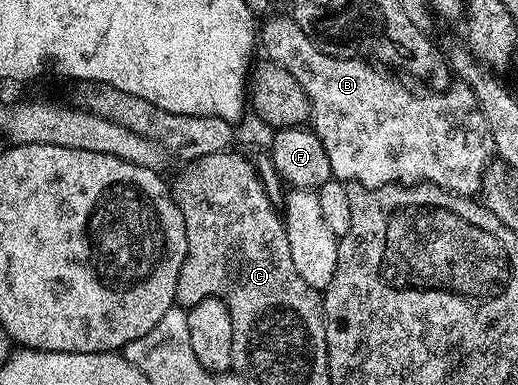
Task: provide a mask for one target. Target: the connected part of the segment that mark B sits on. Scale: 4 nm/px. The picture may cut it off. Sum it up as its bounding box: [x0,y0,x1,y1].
[260,16,495,197]

